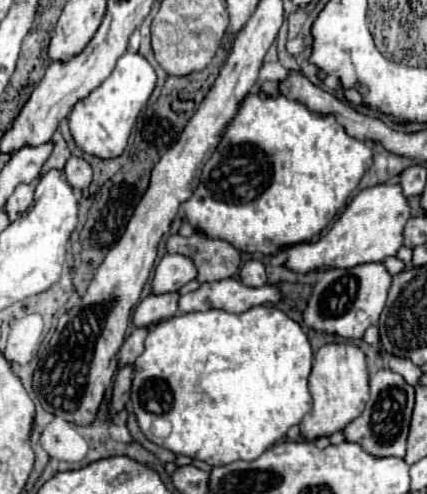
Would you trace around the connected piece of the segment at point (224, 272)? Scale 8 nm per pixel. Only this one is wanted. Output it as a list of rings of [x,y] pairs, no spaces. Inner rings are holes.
[[[173,234],[167,238],[167,254],[183,254],[193,260],[199,282],[213,282],[231,278],[241,266],[241,254],[229,242],[211,240],[205,234],[193,234],[189,238]]]

